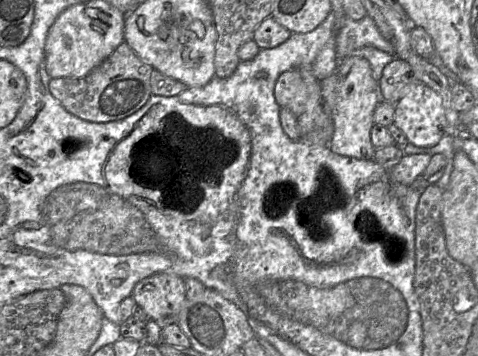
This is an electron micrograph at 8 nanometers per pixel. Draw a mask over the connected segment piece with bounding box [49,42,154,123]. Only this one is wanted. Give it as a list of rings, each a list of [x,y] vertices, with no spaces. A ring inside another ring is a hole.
[[[123,42],[86,76],[50,79],[49,90],[70,114],[88,122],[107,123],[124,119],[147,103],[152,96],[150,79],[153,70]]]

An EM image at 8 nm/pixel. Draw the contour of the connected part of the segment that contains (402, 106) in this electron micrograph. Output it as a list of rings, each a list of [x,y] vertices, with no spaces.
[[[418,81],[403,90],[403,96],[394,105],[394,122],[406,136],[408,143],[421,148],[437,145],[448,134],[448,123],[441,97],[430,87]]]

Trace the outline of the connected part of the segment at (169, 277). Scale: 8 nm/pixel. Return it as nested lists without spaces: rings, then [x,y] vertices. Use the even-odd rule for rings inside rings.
[[[157,273],[139,281],[131,295],[150,320],[173,322],[186,299],[184,279],[171,273]]]

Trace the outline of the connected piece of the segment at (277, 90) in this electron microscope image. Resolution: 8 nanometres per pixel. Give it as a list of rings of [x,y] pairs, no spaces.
[[[298,70],[283,72],[274,87],[274,97],[280,108],[286,108],[296,117],[306,110],[307,87]]]

